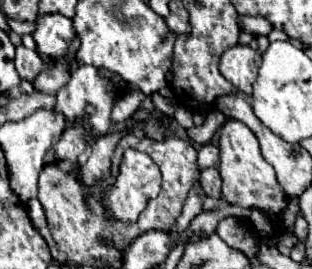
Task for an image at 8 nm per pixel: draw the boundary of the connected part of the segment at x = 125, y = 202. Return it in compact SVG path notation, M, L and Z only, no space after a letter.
M127 148L121 158L121 164L119 164L119 176L113 182L103 182L101 188L103 188L101 204L103 204L105 216L109 220L137 222L139 214L147 208L147 202L153 200L161 192L161 172L149 154L143 154L135 148Z

